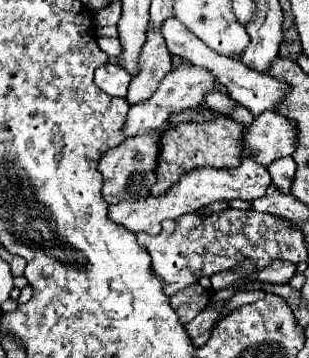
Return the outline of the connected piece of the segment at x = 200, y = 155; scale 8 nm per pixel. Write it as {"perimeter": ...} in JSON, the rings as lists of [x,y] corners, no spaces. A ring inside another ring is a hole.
{"perimeter":[[[219,115],[211,123],[183,123],[183,127],[165,127],[159,153],[157,183],[151,187],[151,195],[159,197],[173,187],[185,173],[199,167],[231,169],[241,165],[243,151],[243,127],[227,115]]]}

